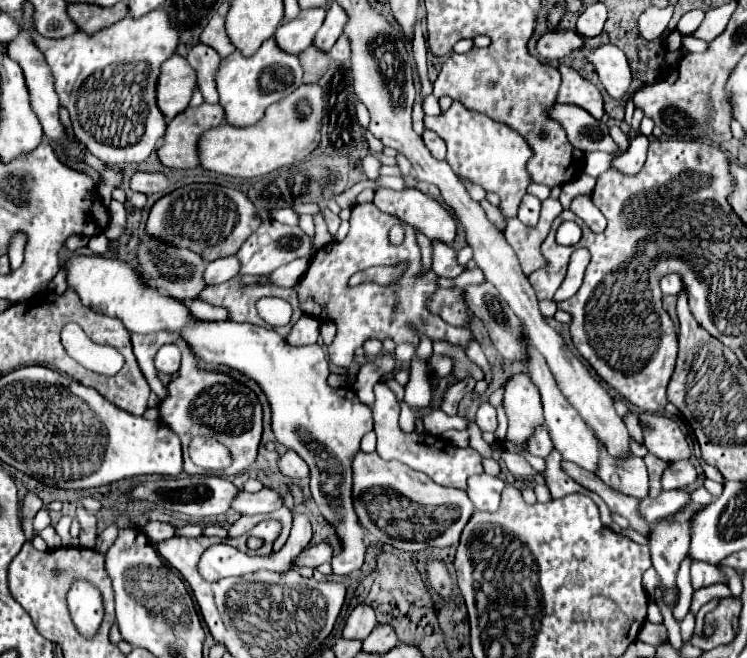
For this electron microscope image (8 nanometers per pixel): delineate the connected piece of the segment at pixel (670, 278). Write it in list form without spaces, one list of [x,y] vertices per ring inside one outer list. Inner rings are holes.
[[[671,273],[671,275],[665,275],[661,279],[661,291],[665,295],[677,295],[681,291],[681,277],[677,277],[677,273]]]

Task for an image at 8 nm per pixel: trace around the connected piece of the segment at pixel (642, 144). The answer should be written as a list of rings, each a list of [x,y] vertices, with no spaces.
[[[637,135],[631,141],[629,149],[621,157],[617,157],[613,161],[613,167],[619,169],[619,171],[623,171],[623,173],[629,173],[629,175],[639,173],[641,167],[643,167],[645,155],[647,155],[647,147],[649,147],[649,139],[645,135]]]

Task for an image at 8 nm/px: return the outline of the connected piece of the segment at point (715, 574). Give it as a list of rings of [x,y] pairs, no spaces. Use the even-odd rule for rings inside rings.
[[[693,559],[691,561],[691,583],[693,583],[693,589],[699,589],[699,587],[713,585],[713,583],[727,583],[727,579],[719,571],[719,567]]]

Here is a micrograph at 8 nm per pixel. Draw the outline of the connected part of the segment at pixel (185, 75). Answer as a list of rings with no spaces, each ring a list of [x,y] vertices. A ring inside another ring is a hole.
[[[175,53],[161,67],[159,83],[157,83],[157,105],[171,121],[177,113],[183,113],[189,107],[193,93],[197,91],[197,75],[189,61],[183,55]]]

